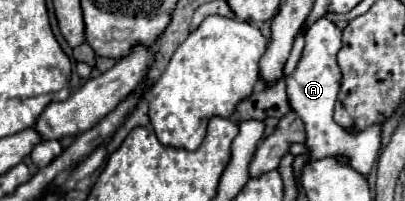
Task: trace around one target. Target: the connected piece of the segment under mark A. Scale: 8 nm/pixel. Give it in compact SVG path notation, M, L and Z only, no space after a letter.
M327 17L317 19L305 33L305 49L295 71L285 79L287 97L289 97L291 109L301 117L305 125L305 131L307 131L305 145L309 147L313 159L341 155L349 161L349 165L355 171L359 171L361 175L369 175L379 155L381 125L373 125L361 133L349 133L347 129L339 127L333 121L333 107L335 107L335 99L337 99L337 91L341 83L341 71L335 61L335 55L339 49L341 49L341 29L335 23L331 23Z

